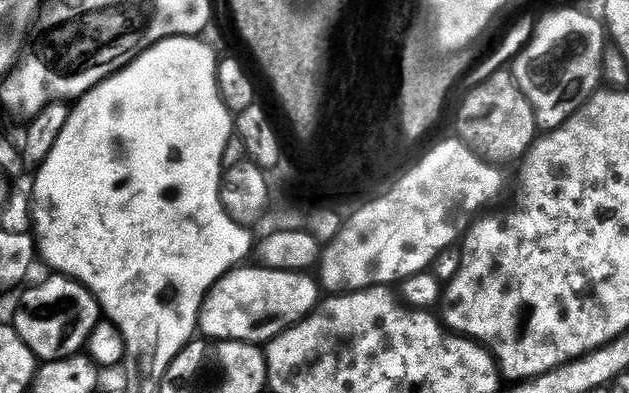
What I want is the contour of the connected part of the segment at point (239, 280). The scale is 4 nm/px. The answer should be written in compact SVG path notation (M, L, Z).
M239 266L221 276L214 288L202 303L200 332L207 340L239 340L245 344L265 346L272 338L276 338L284 330L296 326L306 319L320 303L318 284L313 275L304 272L285 272L279 268L246 268Z

